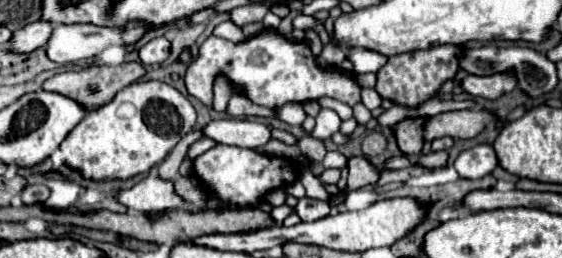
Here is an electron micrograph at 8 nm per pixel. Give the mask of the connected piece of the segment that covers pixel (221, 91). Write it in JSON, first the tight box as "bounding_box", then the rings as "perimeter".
{"bounding_box":[213,77,233,113],"perimeter":[[[217,77],[217,79],[215,79],[215,87],[213,87],[213,91],[215,91],[213,109],[215,109],[215,111],[219,111],[219,113],[223,113],[223,111],[227,109],[229,97],[233,95],[233,91],[231,91],[231,85],[229,85],[229,81],[227,81],[225,77]]]}

